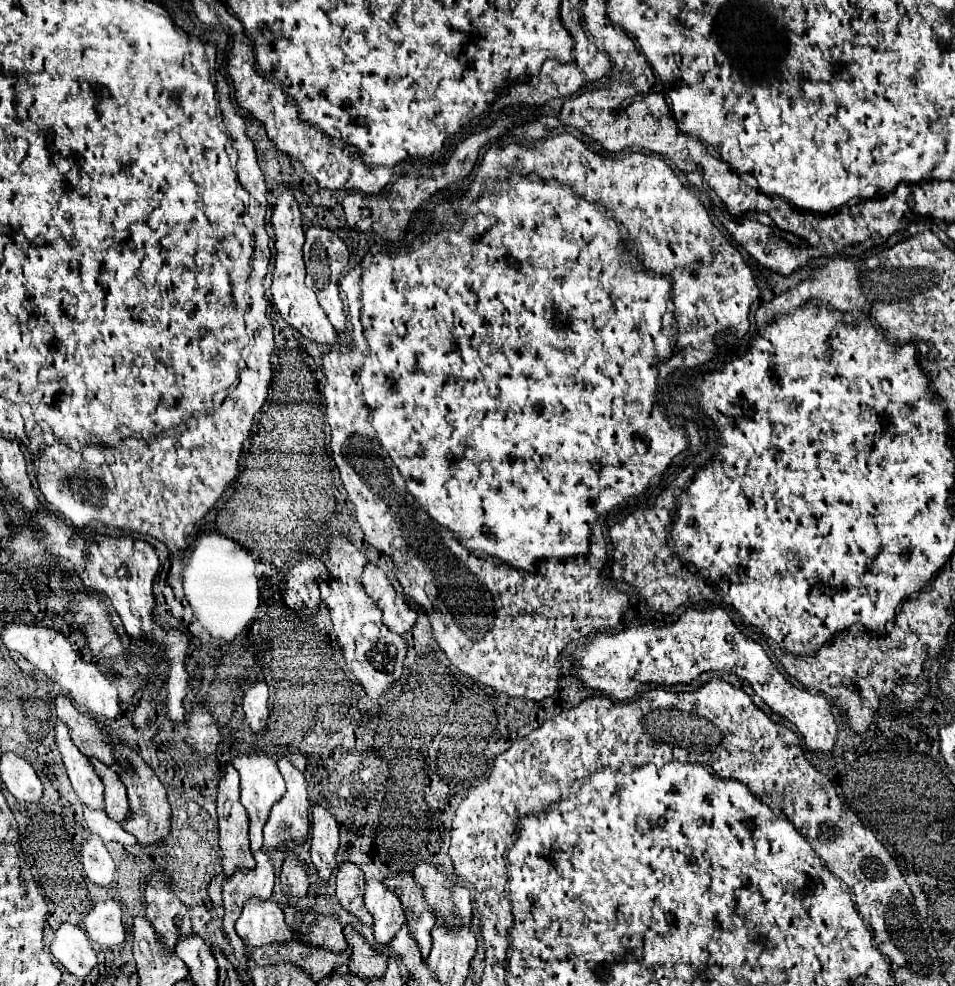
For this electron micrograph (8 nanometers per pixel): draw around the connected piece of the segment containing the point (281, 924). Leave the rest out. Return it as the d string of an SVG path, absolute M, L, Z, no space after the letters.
M249 900L235 924L237 934L251 946L259 948L273 942L291 942L293 932L285 924L283 910L273 900Z

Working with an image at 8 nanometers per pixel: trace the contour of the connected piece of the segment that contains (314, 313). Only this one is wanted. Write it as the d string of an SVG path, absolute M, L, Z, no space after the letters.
M283 188L277 196L277 204L275 204L275 212L271 218L271 224L275 228L275 248L277 248L277 256L275 256L275 270L273 270L273 282L271 282L271 294L273 294L273 304L279 310L281 318L297 328L297 332L301 336L305 336L307 340L313 340L317 344L339 344L339 334L335 332L335 328L331 326L331 322L327 320L325 312L321 310L317 296L311 288L305 286L305 262L303 262L303 242L305 242L305 234L301 228L301 214L299 214L299 206L293 198L293 192L289 188Z

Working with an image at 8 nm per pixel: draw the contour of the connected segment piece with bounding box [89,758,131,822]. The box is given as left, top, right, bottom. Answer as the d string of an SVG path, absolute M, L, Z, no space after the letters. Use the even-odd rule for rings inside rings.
M89 758L89 760L105 784L105 812L107 812L107 816L117 822L123 822L131 814L125 784L121 782L121 778L115 770L107 768L103 762L99 762L95 758Z

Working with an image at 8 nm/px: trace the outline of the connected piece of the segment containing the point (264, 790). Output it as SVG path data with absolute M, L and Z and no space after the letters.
M237 756L233 762L235 770L241 774L241 804L247 810L249 816L249 840L251 840L251 850L259 850L263 844L263 826L267 822L269 810L275 802L285 792L285 782L279 774L277 764L269 756Z

